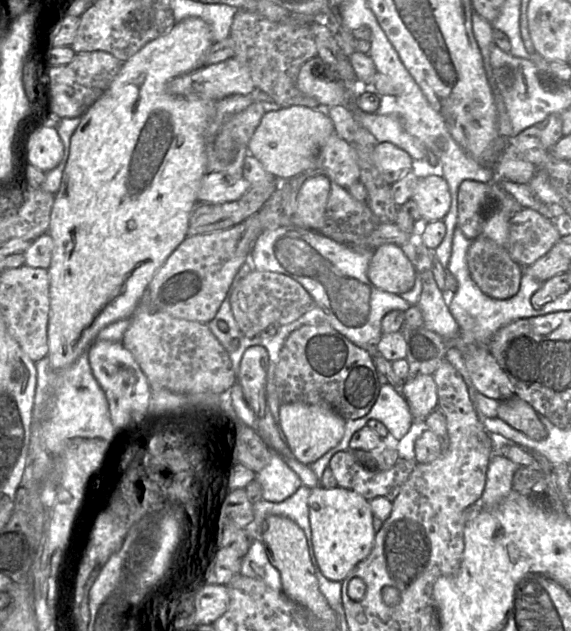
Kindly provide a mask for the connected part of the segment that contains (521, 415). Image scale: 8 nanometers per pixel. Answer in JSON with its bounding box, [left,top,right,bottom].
[497,396,548,440]

